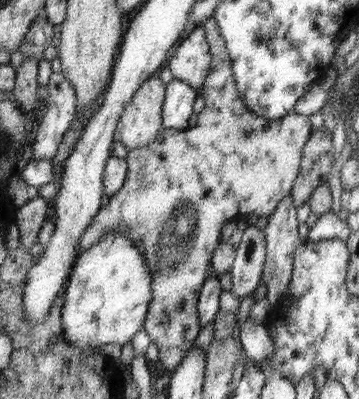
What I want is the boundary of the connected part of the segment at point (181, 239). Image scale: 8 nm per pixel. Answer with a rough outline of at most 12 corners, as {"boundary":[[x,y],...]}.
{"boundary":[[218,23],[186,131],[128,150],[81,237],[145,256],[166,370],[202,329],[220,230],[292,194],[306,115],[262,118]]}

